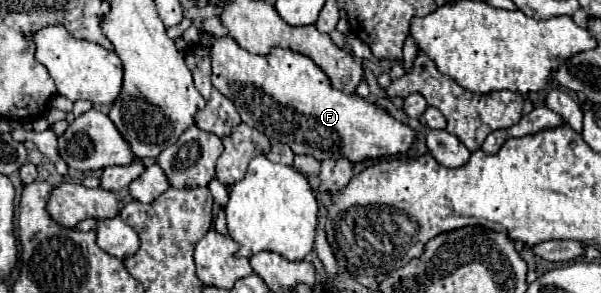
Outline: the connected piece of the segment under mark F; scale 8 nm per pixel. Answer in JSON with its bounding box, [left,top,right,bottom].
[185,26,415,164]

